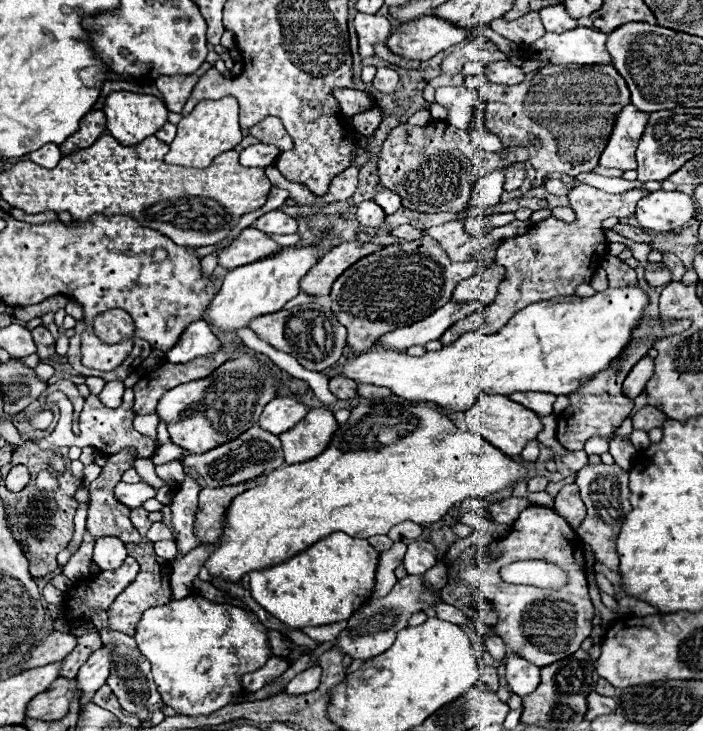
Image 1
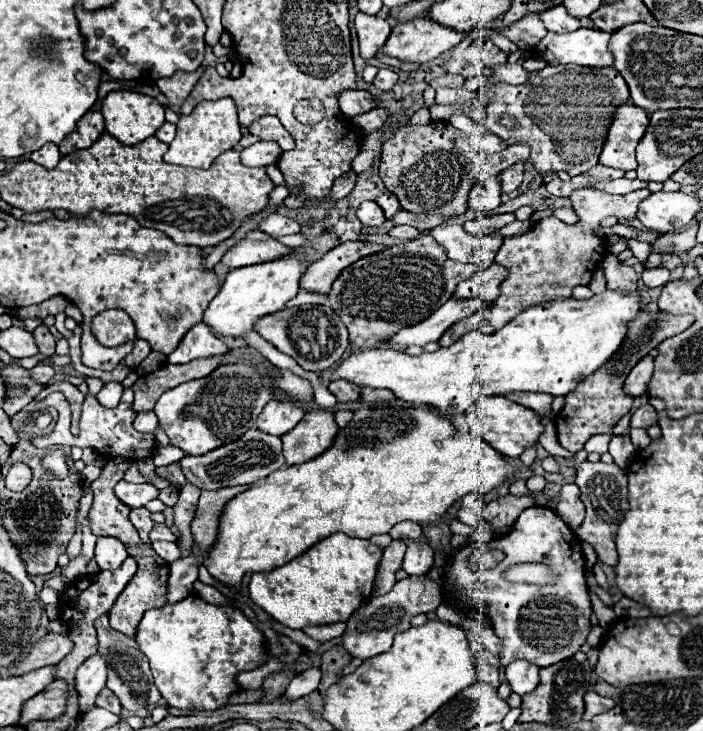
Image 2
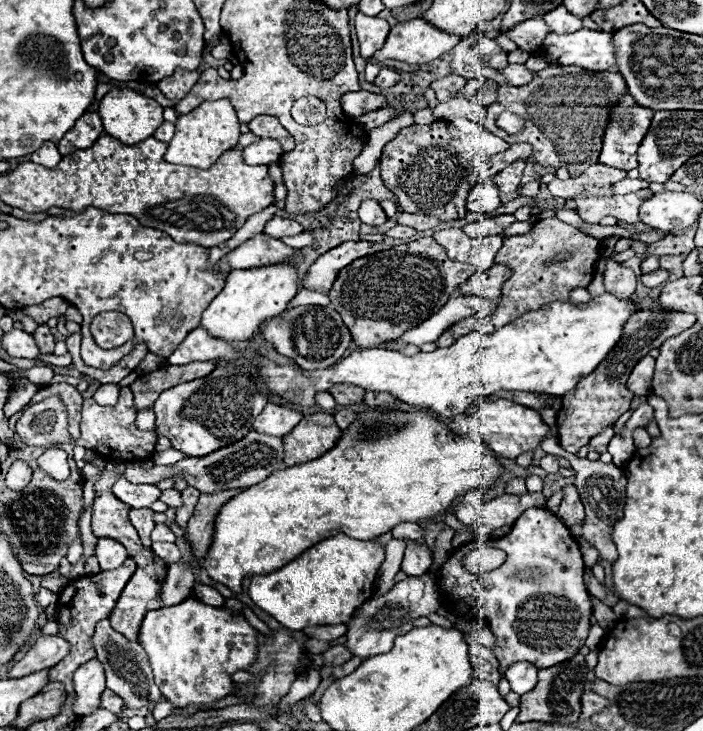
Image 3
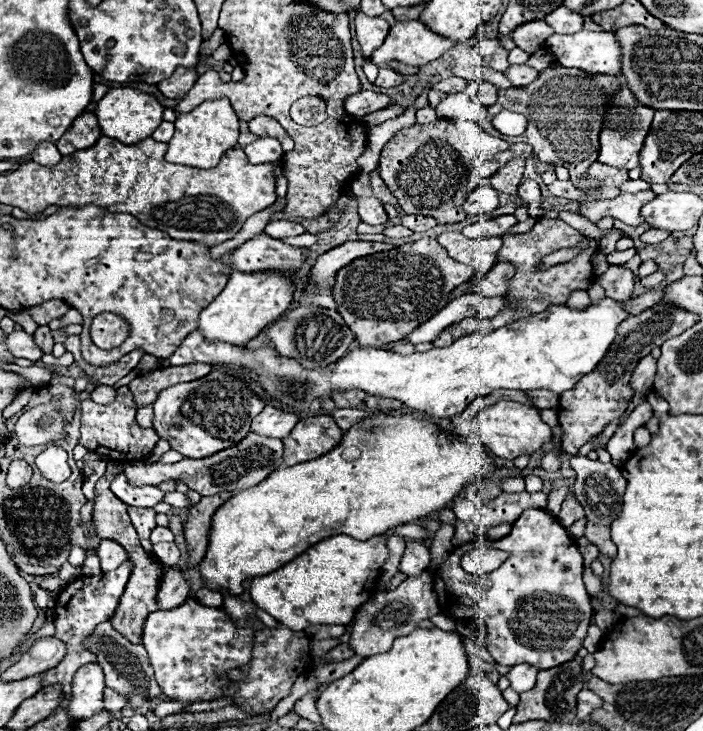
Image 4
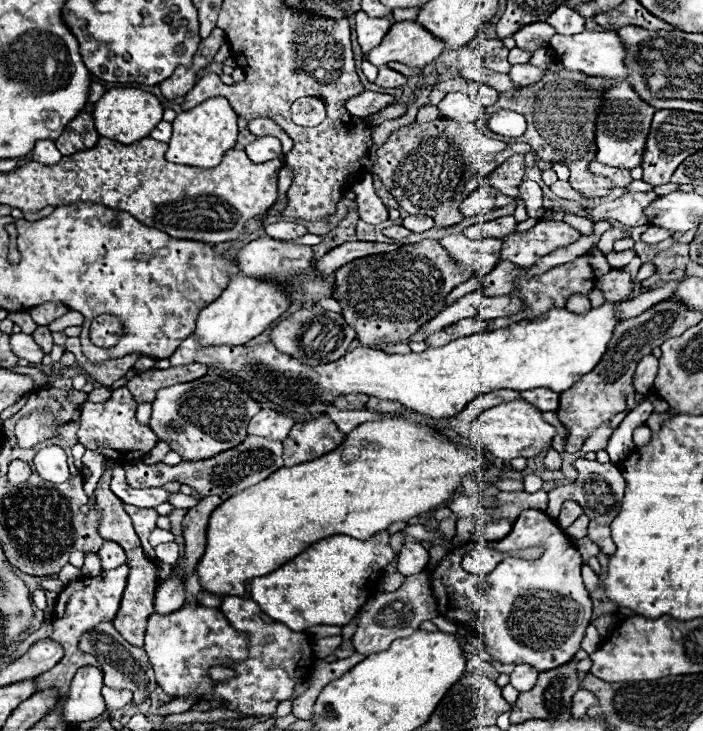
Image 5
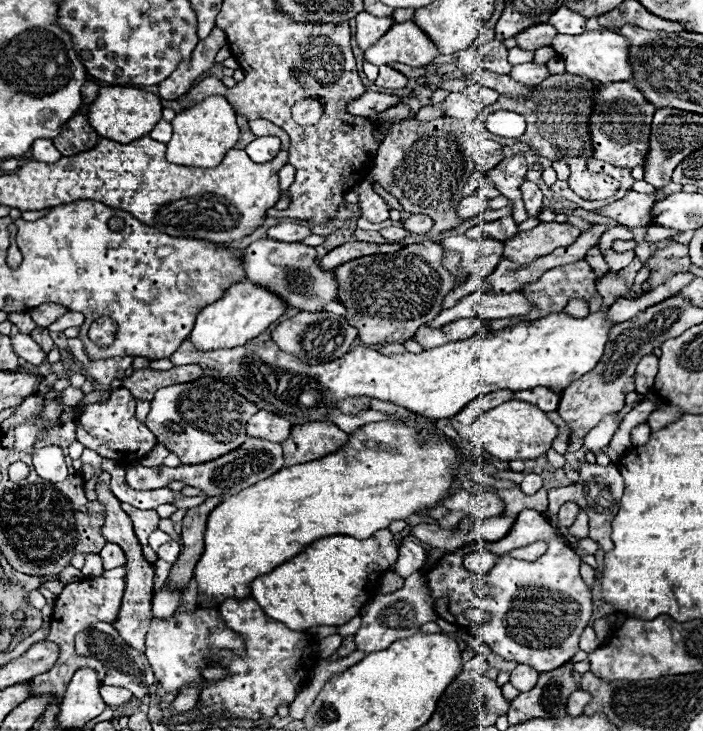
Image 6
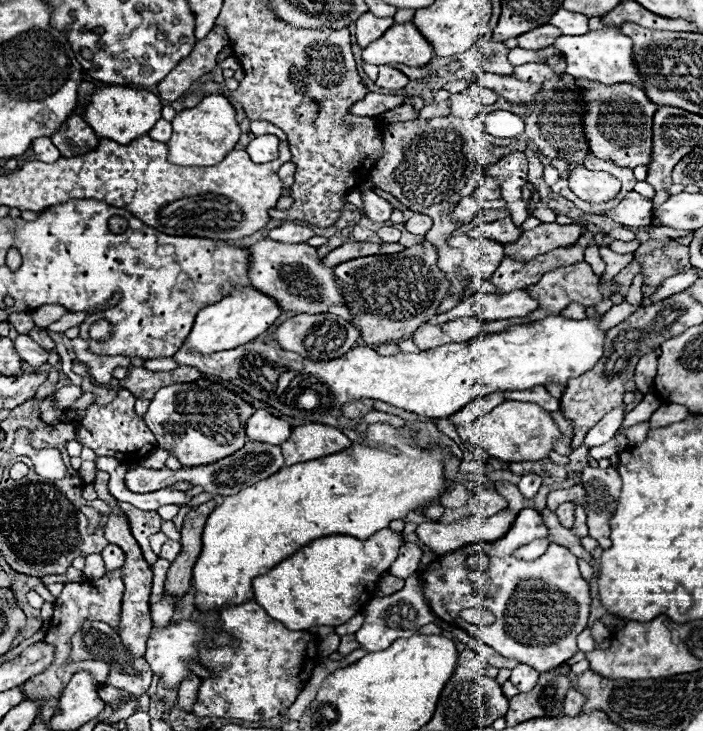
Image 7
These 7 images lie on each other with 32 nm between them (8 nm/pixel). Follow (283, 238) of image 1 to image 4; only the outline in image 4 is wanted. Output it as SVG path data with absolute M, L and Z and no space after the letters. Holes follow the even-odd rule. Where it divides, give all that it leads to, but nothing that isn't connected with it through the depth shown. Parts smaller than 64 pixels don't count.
M306 232L296 237L284 238L282 241L296 247L310 247L317 242L317 238L314 234Z

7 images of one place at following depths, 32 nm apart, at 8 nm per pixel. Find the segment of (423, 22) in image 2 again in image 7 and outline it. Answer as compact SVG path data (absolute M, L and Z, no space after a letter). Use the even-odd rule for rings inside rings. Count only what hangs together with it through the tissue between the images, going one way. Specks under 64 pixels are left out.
M394 24L382 38L362 50L362 58L368 64L406 64L406 66L426 66L434 58L434 48L422 36L422 32L412 24Z

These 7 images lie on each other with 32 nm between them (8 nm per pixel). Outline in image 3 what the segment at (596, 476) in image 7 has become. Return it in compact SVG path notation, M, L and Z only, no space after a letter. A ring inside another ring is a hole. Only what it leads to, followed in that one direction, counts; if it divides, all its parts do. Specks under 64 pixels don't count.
M572 458L570 464L576 468L576 488L580 492L580 500L586 508L586 518L582 524L580 538L590 542L602 560L608 564L614 564L618 554L616 554L616 544L612 542L612 528L614 522L622 518L624 514L624 504L626 504L626 476L624 470L614 466L614 464L604 464L604 462L590 462L588 458Z

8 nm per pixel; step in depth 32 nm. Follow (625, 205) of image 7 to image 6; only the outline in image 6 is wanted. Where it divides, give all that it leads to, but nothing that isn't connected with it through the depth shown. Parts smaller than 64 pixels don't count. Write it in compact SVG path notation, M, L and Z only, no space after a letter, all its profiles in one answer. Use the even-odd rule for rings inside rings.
M628 192L624 198L598 208L594 214L608 216L619 224L627 227L650 226L648 210L654 204L656 194L640 194L640 192Z

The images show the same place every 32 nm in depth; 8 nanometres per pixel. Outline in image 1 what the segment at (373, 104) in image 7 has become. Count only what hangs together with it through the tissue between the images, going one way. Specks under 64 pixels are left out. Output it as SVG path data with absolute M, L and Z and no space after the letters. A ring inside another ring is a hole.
M338 88L334 92L334 98L344 116L354 116L356 112L364 112L364 110L372 108L372 104L366 96L368 94L364 94L362 90L354 90L354 88Z

